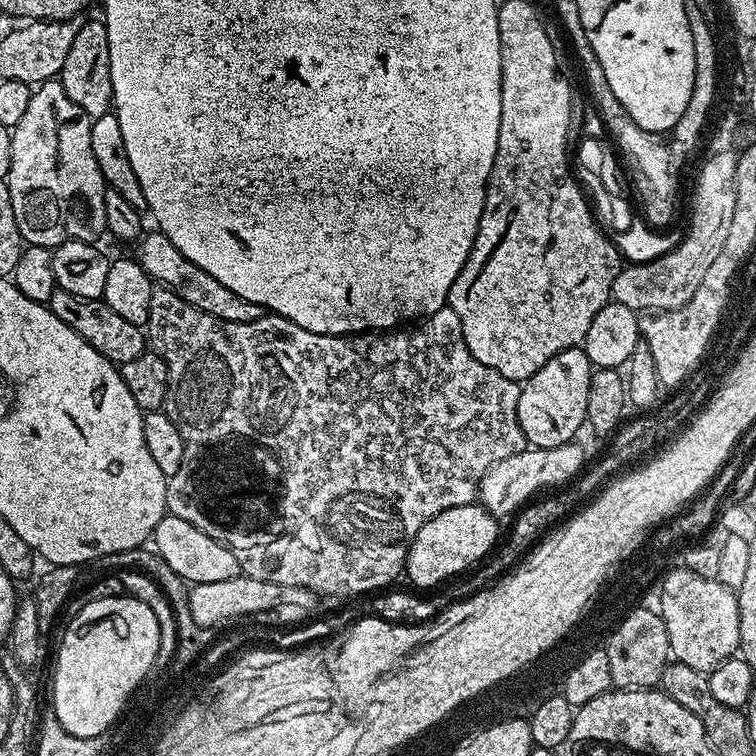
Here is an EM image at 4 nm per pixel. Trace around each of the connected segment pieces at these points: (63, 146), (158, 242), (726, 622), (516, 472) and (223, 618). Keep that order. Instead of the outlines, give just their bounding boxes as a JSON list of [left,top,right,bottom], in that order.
[[6,79,108,248],[134,230,266,322],[658,566,740,674],[480,442,584,520],[187,575,318,629]]

